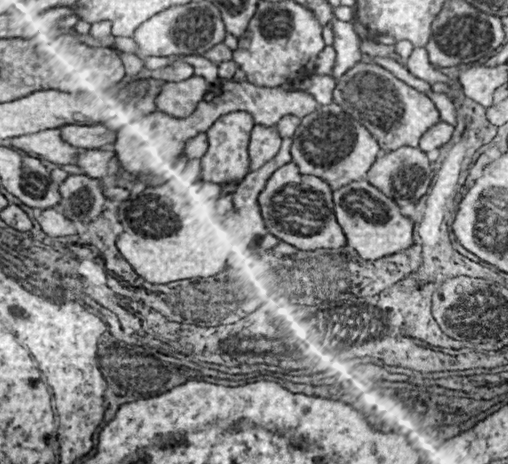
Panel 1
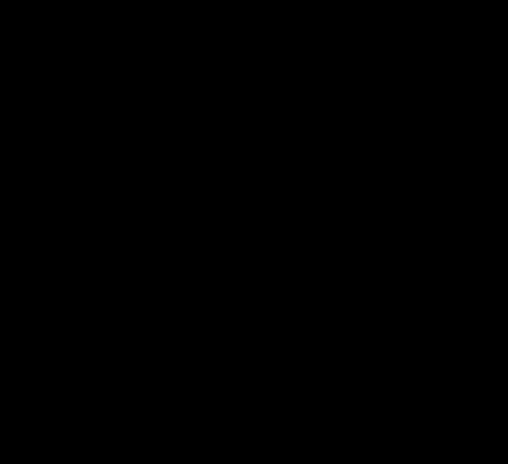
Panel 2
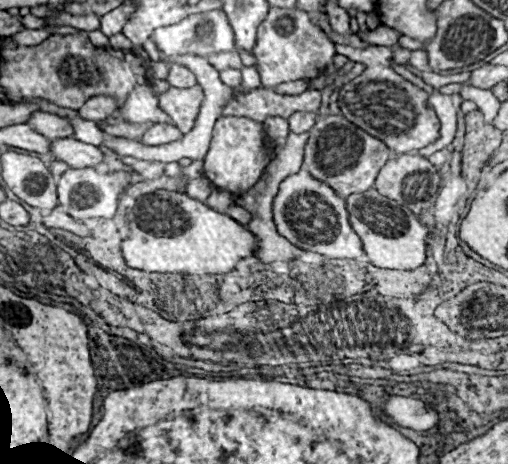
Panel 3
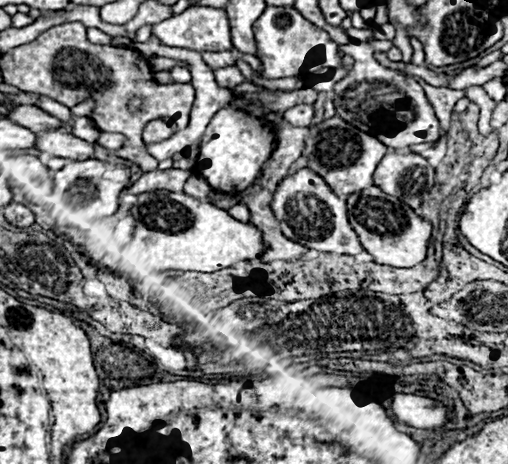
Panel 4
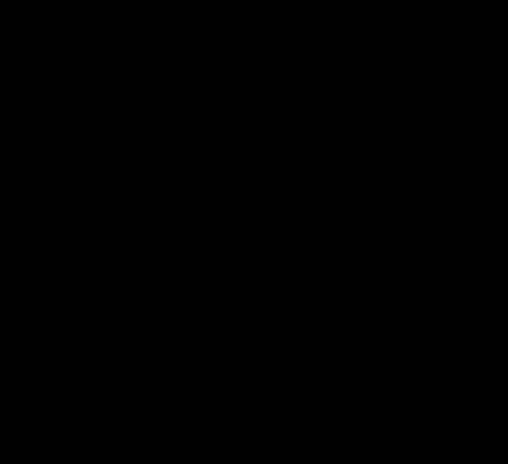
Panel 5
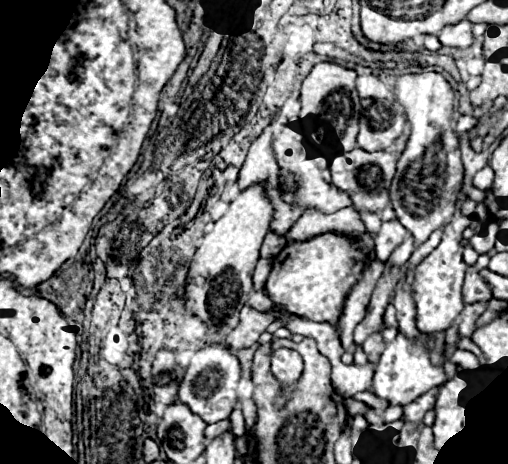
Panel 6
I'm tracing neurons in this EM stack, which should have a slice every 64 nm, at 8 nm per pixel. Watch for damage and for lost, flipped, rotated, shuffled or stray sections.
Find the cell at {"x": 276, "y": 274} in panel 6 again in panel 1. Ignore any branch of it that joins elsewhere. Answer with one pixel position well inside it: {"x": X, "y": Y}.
{"x": 227, "y": 162}

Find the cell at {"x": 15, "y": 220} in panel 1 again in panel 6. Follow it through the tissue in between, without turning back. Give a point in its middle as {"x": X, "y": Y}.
{"x": 151, "y": 451}

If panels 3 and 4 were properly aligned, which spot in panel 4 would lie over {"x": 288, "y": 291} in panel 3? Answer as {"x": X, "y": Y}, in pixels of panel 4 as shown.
{"x": 283, "y": 288}

